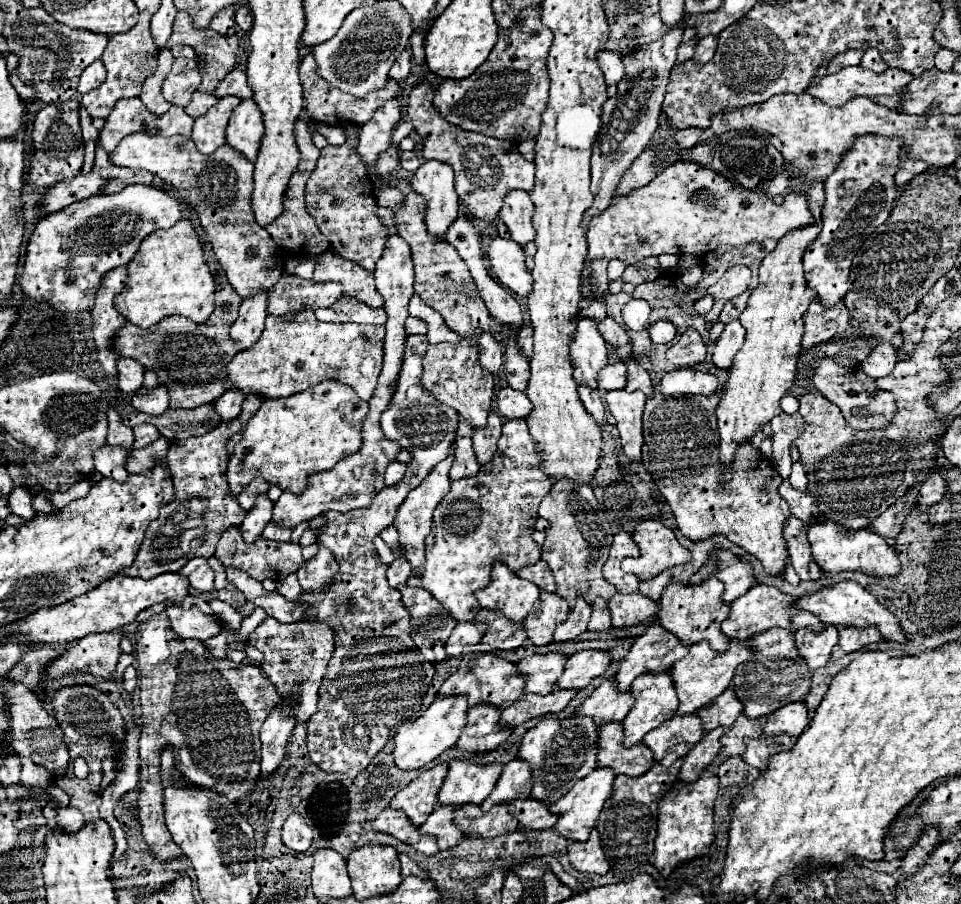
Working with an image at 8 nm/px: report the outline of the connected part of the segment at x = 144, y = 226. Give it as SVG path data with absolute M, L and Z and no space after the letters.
M133 184L117 194L97 194L77 204L71 204L71 208L41 218L39 224L35 226L27 244L25 268L19 278L19 286L25 296L37 302L47 302L59 312L69 312L69 314L91 312L103 276L113 268L127 266L137 254L141 240L149 236L153 230L171 228L183 218L189 218L187 204L175 200L161 188L145 186L145 184Z

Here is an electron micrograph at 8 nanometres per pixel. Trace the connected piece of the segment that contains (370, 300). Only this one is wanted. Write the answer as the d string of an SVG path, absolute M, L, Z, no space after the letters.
M325 252L325 256L317 258L313 280L325 282L329 278L331 282L341 282L347 296L357 298L359 302L365 302L369 306L383 306L383 298L377 292L373 272L361 268L355 262L349 262L333 252Z

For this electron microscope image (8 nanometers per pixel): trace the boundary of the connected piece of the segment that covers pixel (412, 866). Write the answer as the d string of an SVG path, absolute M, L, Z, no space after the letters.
M399 854L399 860L401 860L401 876L417 876L417 878L427 878L427 872L421 870L409 856L405 854Z

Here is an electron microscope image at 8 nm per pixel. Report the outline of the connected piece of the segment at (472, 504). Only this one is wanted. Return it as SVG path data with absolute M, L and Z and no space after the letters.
M507 420L503 424L503 434L497 446L499 448L493 454L491 462L487 462L477 476L469 480L451 482L451 490L433 512L433 528L425 542L427 562L421 568L417 568L417 572L413 572L407 580L417 588L429 590L445 608L449 608L451 616L459 622L471 622L475 618L479 610L475 590L489 586L491 568L495 562L505 564L511 572L519 572L521 568L539 562L541 558L541 546L531 538L531 534L535 532L535 522L539 518L539 502L549 494L553 482L541 472L541 458L537 456L537 448L533 444L533 438L529 436L525 420Z

